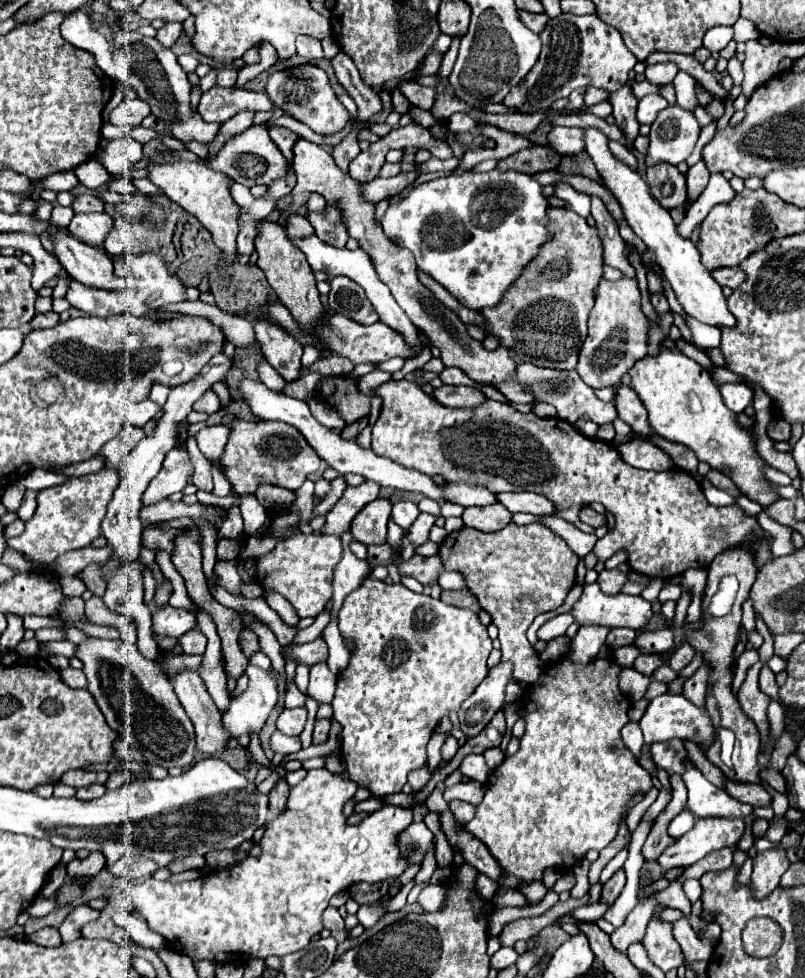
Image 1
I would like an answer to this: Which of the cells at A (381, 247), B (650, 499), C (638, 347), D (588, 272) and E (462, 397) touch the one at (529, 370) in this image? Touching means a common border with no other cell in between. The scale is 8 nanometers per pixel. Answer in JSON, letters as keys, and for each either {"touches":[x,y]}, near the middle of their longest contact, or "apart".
{"A":{"touches":[524,382]},"B":{"touches":[565,420]},"C":{"touches":[583,380]},"D":{"touches":[545,367]},"E":"apart"}

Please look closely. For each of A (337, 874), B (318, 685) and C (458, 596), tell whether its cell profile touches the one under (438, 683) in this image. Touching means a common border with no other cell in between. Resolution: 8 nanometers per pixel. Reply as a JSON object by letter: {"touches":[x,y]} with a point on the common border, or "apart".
{"A":{"touches":[354,782]},"B":{"touches":[334,690]},"C":{"touches":[458,607]}}

